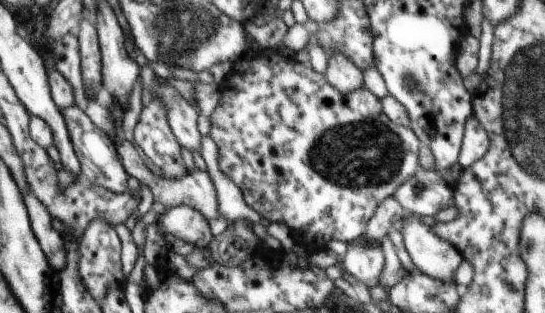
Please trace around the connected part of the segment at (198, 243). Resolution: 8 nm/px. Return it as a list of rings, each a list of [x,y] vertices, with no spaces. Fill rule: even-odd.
[[[179,205],[168,209],[161,214],[156,224],[162,235],[172,234],[195,248],[208,248],[213,238],[202,214],[188,206]]]

